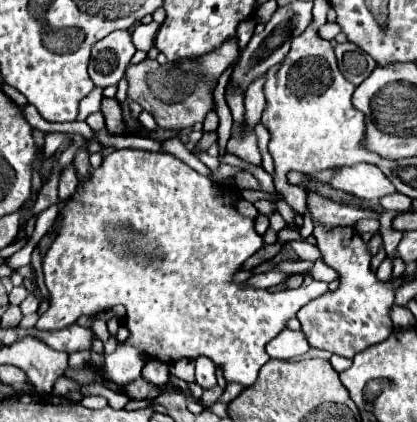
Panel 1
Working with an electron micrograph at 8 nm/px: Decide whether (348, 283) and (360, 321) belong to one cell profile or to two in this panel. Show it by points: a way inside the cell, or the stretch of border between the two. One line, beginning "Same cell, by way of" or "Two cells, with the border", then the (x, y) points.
Same cell, by way of (360, 307)

